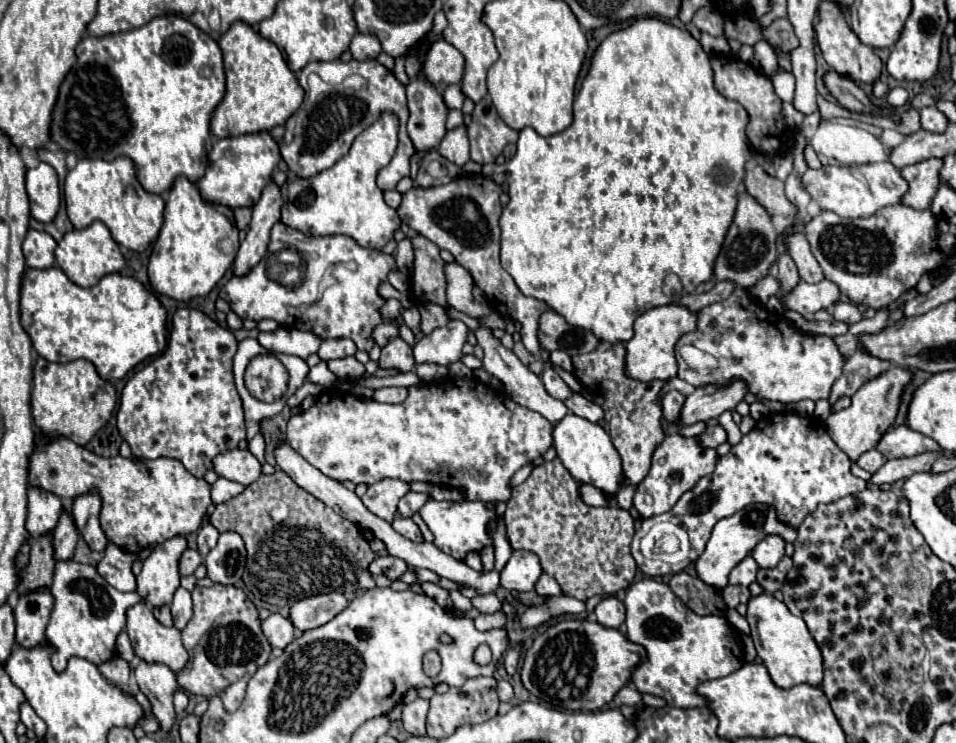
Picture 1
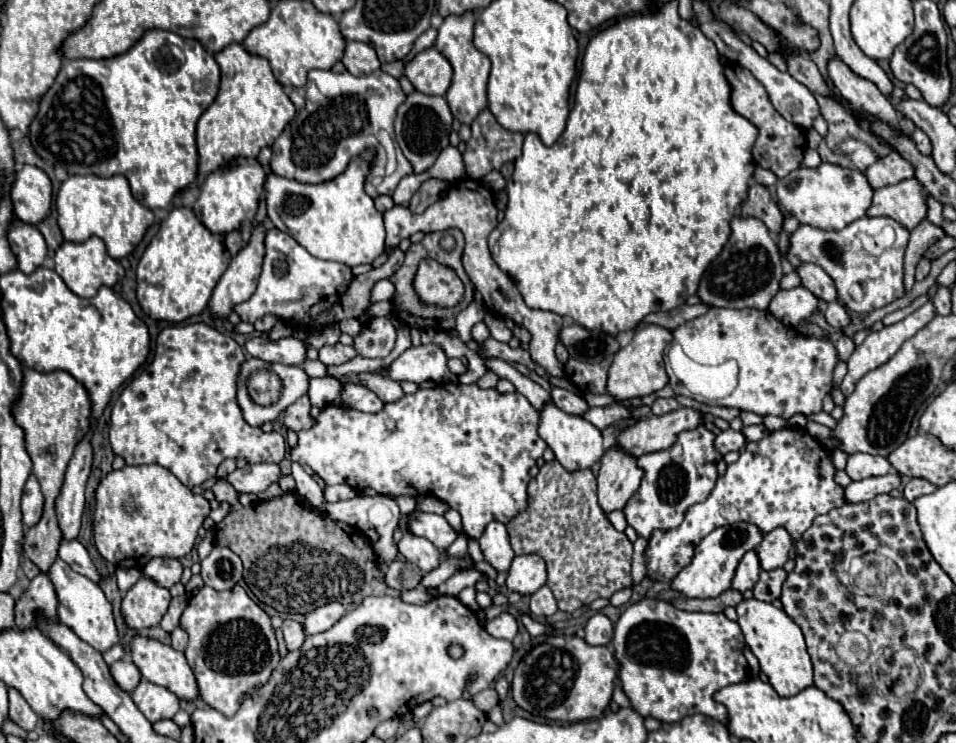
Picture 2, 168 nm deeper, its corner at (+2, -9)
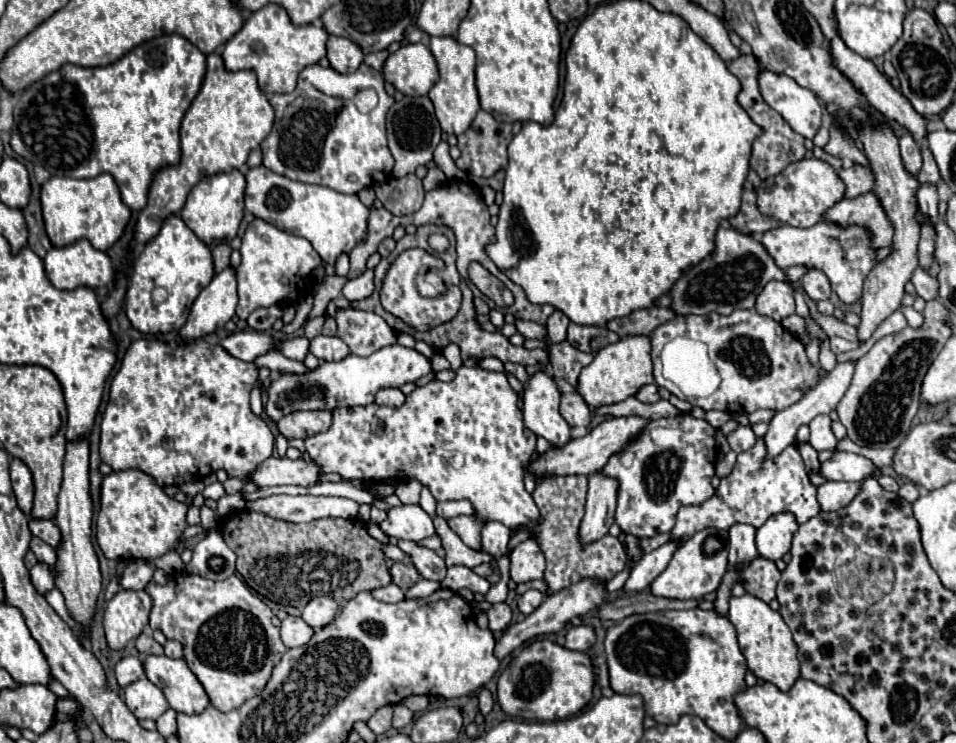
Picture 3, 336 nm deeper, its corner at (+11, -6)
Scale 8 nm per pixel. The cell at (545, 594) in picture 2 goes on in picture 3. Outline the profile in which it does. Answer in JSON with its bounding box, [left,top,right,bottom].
[518,589,544,615]

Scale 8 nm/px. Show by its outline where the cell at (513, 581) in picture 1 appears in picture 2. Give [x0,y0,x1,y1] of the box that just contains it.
[507,554,547,596]

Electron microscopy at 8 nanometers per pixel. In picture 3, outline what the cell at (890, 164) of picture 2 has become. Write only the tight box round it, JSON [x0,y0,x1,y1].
[840,165,874,197]

